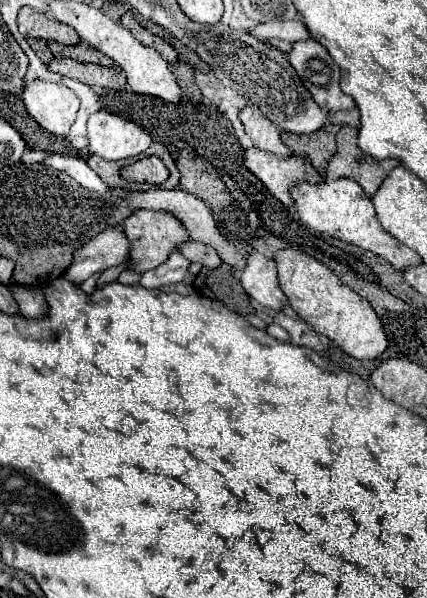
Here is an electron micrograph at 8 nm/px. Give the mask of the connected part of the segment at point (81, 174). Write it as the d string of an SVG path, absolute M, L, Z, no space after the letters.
M53 154L53 156L47 156L47 158L43 160L43 164L49 166L49 168L57 168L57 170L69 174L71 178L75 178L77 182L81 182L85 188L97 190L97 194L103 194L105 188L109 188L109 186L103 184L103 180L87 166L87 162L85 162L83 158Z

